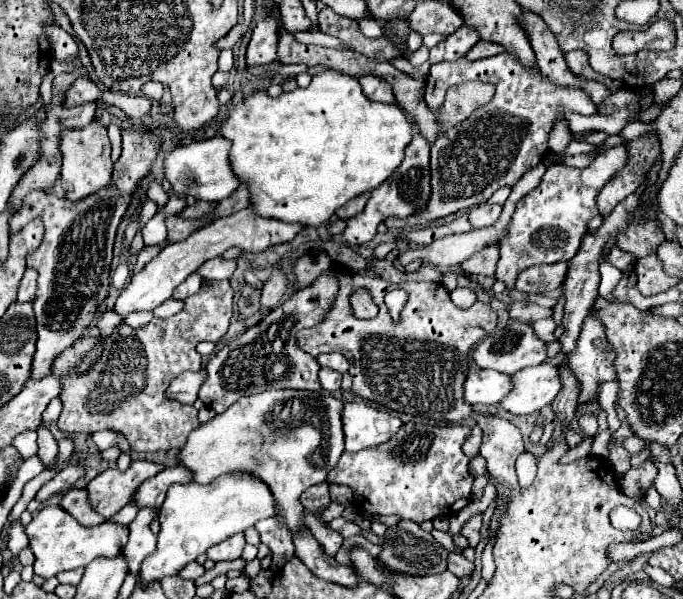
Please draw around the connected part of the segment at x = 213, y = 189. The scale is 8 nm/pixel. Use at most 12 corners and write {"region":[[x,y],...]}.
{"region":[[221,135],[175,145],[163,175],[175,195],[227,199],[239,187]]}

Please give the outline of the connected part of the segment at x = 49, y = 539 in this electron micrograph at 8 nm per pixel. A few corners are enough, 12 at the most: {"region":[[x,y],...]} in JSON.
{"region":[[59,505],[25,525],[35,575],[123,553],[129,529],[81,527]]}

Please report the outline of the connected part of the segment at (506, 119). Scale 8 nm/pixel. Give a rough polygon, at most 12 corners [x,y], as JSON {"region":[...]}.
{"region":[[509,53],[431,65],[427,107],[447,89],[495,97],[431,145],[431,197],[391,231],[485,203],[549,151],[584,91],[553,87]]}

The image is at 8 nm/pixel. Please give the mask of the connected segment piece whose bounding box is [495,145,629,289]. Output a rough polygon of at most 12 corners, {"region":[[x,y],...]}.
{"region":[[629,153],[549,165],[499,241],[495,279],[569,261]]}

